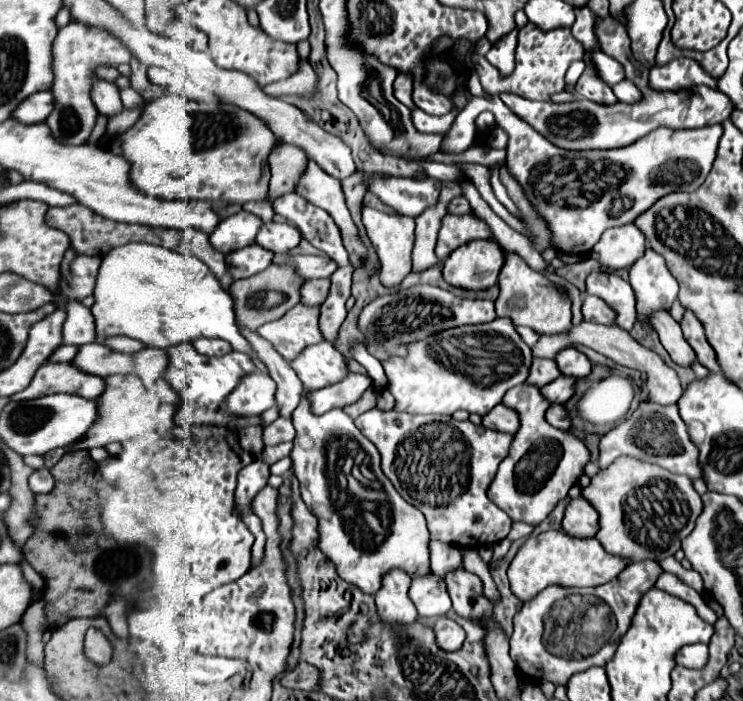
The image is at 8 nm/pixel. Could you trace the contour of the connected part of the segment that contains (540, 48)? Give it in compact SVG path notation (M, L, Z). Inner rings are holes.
M527 23L519 29L519 43L517 43L517 65L515 71L509 77L503 77L485 57L473 53L473 69L481 79L481 85L489 95L501 95L501 93L515 93L525 99L533 101L549 101L549 95L563 91L565 87L565 73L569 65L577 59L583 59L583 45L571 37L571 29L559 27L551 31L541 31L537 25Z

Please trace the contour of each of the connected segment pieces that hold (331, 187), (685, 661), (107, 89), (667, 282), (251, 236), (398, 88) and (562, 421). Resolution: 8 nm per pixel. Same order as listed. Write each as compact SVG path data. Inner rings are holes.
M309 161L307 169L303 171L303 175L297 181L295 193L305 197L307 201L311 201L313 205L325 209L333 217L333 221L340 229L353 267L359 267L361 257L365 255L365 247L359 241L358 228L353 223L349 209L345 205L345 195L343 195L341 183L335 177L331 177L329 173L325 173L315 161Z
M689 645L689 647L683 647L675 661L687 669L703 669L703 665L707 665L707 657L709 657L709 651L707 647L699 647L699 645Z
M97 79L93 85L93 91L91 91L91 97L93 97L97 111L105 117L115 117L123 111L123 105L119 99L119 89L115 83L107 83L107 81Z
M647 249L645 255L629 269L629 283L631 283L631 287L635 291L635 299L637 299L637 321L645 327L649 327L651 313L655 313L659 309L669 311L673 301L677 299L677 293L679 293L679 283L667 269L663 257L657 255L653 249Z
M239 211L227 219L223 219L215 233L209 235L211 245L221 251L221 253L231 253L237 251L241 247L247 247L255 241L255 233L261 227L261 219L247 213L247 211Z
M399 73L397 79L395 79L395 85L393 85L393 87L395 87L395 97L397 97L403 105L407 105L409 109L415 107L415 103L411 101L411 93L413 93L411 85L413 85L411 73Z
M551 405L547 409L545 417L547 417L549 425L553 425L553 427L557 427L561 431L567 431L571 427L571 419L569 419L569 415L567 415L567 411L565 411L563 405Z

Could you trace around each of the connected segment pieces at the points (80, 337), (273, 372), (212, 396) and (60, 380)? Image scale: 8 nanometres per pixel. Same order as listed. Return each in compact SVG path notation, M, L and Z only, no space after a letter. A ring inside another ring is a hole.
M69 301L65 305L67 319L63 329L63 343L65 345L83 345L95 341L95 317L87 307L83 307L79 301Z
M241 329L241 333L247 337L247 341L253 345L255 353L259 355L259 359L267 365L271 379L277 383L277 409L281 417L291 419L291 413L297 409L299 401L301 401L301 393L303 393L303 385L299 381L299 377L295 375L295 371L289 367L289 363L273 349L273 345L265 339L261 339L255 331L247 331Z
M183 343L183 345L173 345L171 349L165 351L169 365L163 373L163 379L181 395L181 397L189 397L189 401L201 403L201 405L225 405L227 393L231 393L231 389L235 389L235 385L239 385L239 381L247 375L255 371L255 365L251 363L251 359L245 353L239 351L231 351L229 355L223 357L205 357L199 355L195 351L195 347L191 343Z
M47 363L23 393L15 393L11 401L27 401L35 397L45 397L47 393L75 393L79 397L97 399L103 391L103 379L79 371L71 363Z

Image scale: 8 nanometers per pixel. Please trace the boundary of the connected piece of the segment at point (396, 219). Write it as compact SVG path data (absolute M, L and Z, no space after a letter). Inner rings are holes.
M363 207L363 225L367 229L367 235L377 249L379 261L381 261L381 283L385 287L397 287L401 281L411 273L411 249L413 249L413 231L415 231L415 221L411 217L403 215L389 215L381 213L371 207Z

